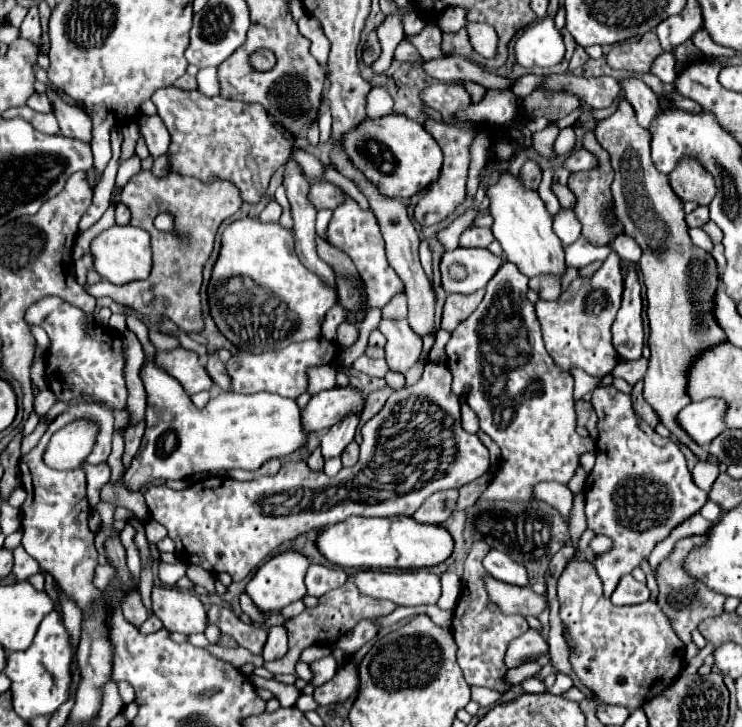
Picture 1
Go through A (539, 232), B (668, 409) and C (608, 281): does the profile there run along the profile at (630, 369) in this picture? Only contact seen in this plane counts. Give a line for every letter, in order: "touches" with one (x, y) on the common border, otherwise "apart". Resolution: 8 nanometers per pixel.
A: apart
B: touches (646, 369)
C: touches (615, 366)

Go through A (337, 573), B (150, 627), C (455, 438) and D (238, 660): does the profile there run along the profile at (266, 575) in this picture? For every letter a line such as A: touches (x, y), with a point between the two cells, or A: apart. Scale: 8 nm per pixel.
A: touches (304, 579)
B: apart
C: touches (261, 562)
D: apart

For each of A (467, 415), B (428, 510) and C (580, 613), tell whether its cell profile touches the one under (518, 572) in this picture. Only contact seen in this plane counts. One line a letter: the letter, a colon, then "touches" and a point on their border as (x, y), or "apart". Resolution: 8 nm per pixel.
A: apart
B: apart
C: apart

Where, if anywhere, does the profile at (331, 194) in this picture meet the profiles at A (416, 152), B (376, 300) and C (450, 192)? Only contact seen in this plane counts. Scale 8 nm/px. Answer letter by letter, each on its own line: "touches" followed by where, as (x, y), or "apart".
A: apart
B: touches (340, 204)
C: apart

